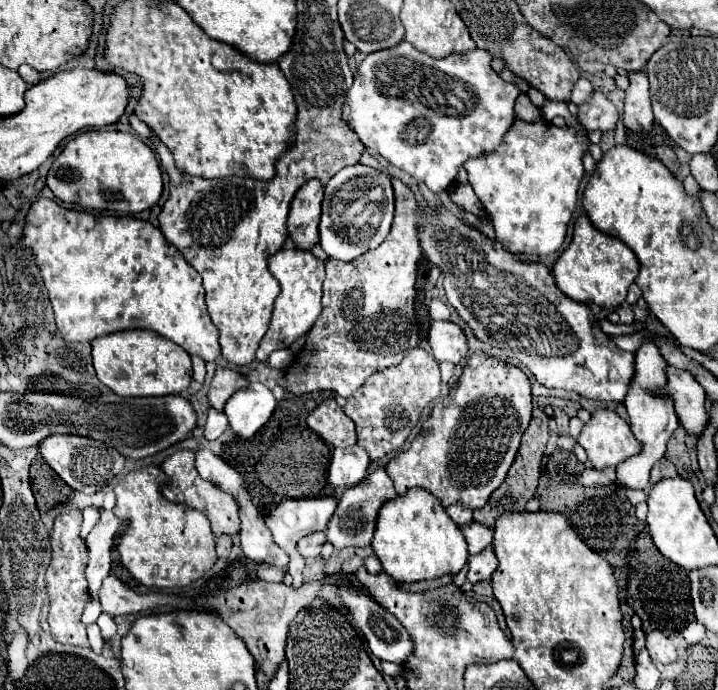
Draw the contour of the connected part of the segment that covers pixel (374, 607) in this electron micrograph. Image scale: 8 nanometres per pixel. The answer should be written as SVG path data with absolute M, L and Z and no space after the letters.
M339 586L339 594L345 600L353 624L365 634L367 642L369 642L369 650L373 656L377 656L379 660L389 660L395 664L403 664L411 654L413 654L413 646L411 646L411 636L407 634L407 628L391 614L387 612L383 606L379 606L375 600L371 600L369 596L351 590L349 586Z

